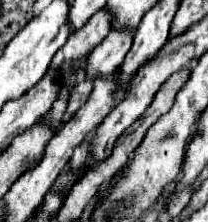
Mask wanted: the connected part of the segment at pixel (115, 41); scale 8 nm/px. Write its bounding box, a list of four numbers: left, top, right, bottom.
[86,30,136,80]

